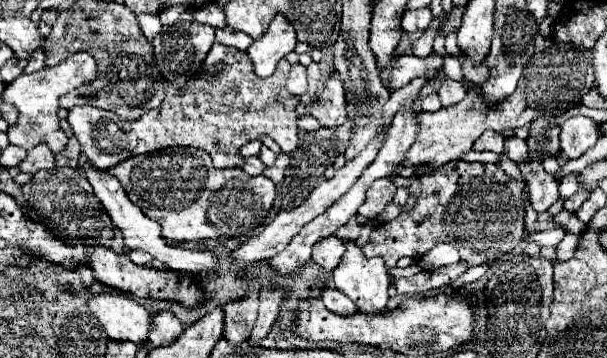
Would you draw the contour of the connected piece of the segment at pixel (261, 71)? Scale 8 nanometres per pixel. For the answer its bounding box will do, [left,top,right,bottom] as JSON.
[247,16,297,78]

